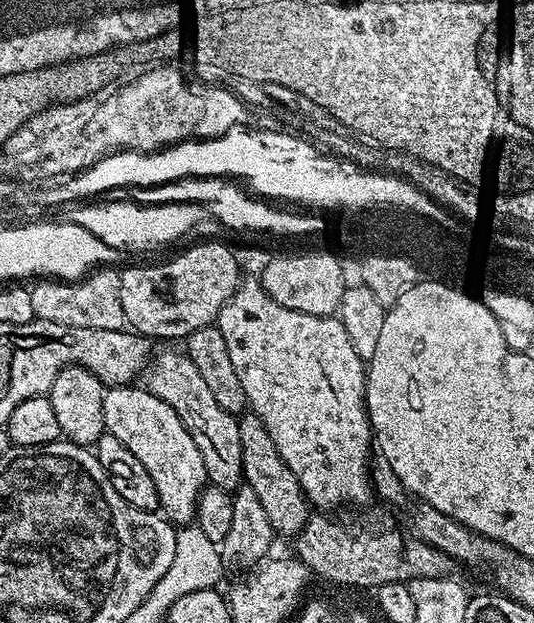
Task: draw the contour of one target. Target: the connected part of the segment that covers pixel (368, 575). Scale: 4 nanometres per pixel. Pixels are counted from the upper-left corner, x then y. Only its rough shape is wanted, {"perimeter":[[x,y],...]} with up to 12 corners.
{"perimeter":[[308,516],[294,538],[315,577],[361,584],[451,577],[437,547]]}

